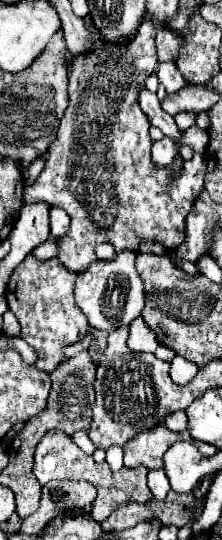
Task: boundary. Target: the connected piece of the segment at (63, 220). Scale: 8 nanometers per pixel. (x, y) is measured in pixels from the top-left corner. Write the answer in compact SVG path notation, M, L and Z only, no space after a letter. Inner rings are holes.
M51 208L51 236L61 238L69 230L69 216L63 208Z

